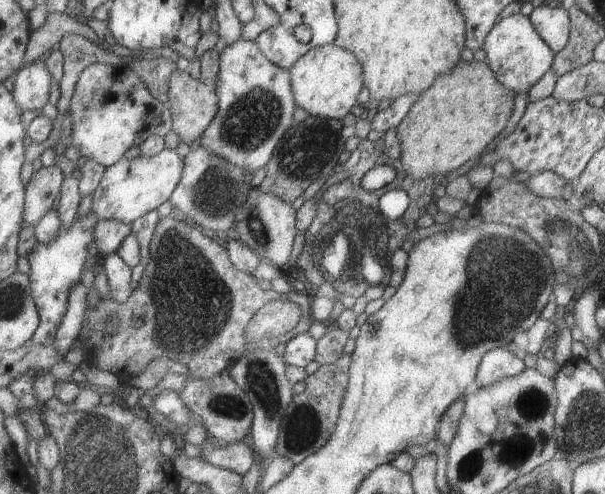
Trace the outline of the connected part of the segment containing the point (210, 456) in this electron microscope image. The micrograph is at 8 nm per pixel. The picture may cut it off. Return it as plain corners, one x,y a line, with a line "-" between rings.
245,442
225,445
225,447
210,444
204,448
202,456
215,466
245,475
258,459
258,451
254,445
249,446

